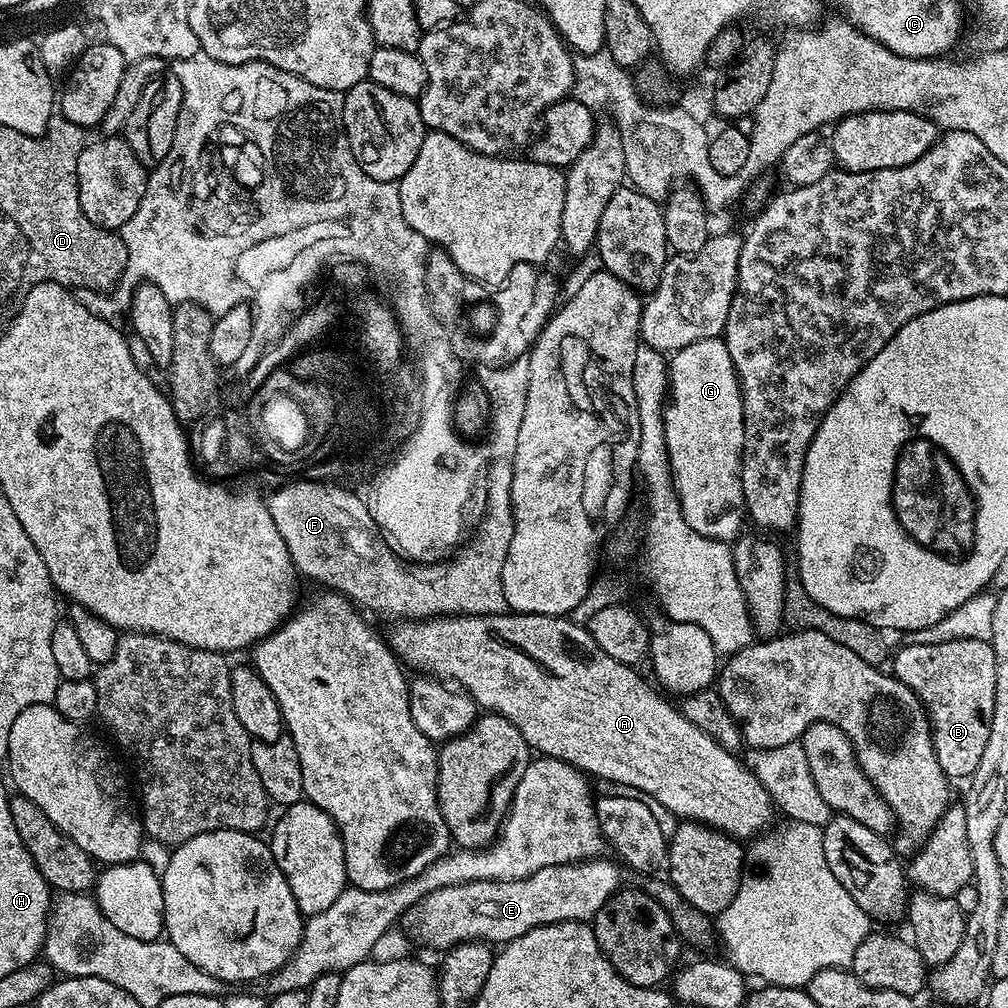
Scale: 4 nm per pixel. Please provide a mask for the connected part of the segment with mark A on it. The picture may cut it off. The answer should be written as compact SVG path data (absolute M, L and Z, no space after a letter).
M508 610L498 616L401 620L391 626L390 647L401 665L459 686L481 709L510 721L518 734L526 738L533 753L564 760L589 777L621 784L624 787L621 789L635 790L680 816L676 818L719 828L741 842L763 833L773 823L772 798L751 767L743 764L733 751L722 747L713 736L691 724L675 703L663 700L668 698L655 687L652 689L636 673L635 667L610 658L610 654L594 642L585 625L562 616Z

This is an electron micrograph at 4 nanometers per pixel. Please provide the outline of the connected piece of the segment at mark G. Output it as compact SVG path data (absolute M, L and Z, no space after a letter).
M723 339L699 340L671 353L668 395L662 411L672 485L676 487L676 497L680 499L680 509L686 522L690 522L695 532L709 536L711 540L735 541L741 535L740 527L746 524L740 481L740 463L744 453L744 394Z

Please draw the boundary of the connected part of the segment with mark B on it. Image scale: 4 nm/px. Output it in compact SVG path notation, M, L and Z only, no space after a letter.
M953 638L941 644L908 644L895 649L891 675L920 697L932 725L932 745L938 766L953 781L974 774L990 738L996 693L996 659L986 640Z

